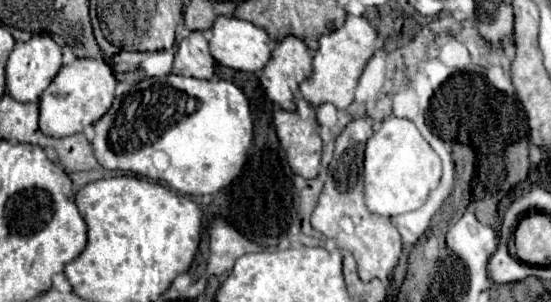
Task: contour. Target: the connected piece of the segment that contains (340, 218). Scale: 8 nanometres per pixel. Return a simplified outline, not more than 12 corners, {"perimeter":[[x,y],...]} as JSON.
{"perimeter":[[370,116],[336,138],[312,226],[348,250],[362,282],[402,254],[396,226],[362,196]]}

